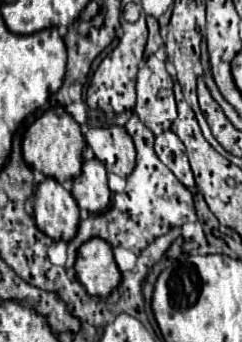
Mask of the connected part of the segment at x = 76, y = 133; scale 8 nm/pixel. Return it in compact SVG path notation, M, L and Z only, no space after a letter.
M56 106L56 110L50 108L42 116L38 116L22 136L24 162L30 164L34 170L52 176L58 182L70 180L80 174L82 148L84 148L84 136L80 132L80 124L62 106Z

